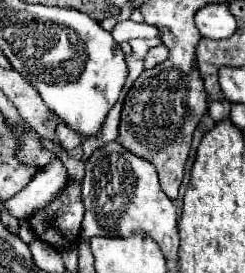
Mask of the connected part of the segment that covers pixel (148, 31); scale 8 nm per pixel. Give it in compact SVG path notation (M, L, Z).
M130 19L116 23L116 27L112 29L112 35L114 35L116 43L124 43L124 41L128 41L132 37L146 37L146 39L158 37L158 33L156 33L156 29L152 25L148 25L148 23L134 23Z

